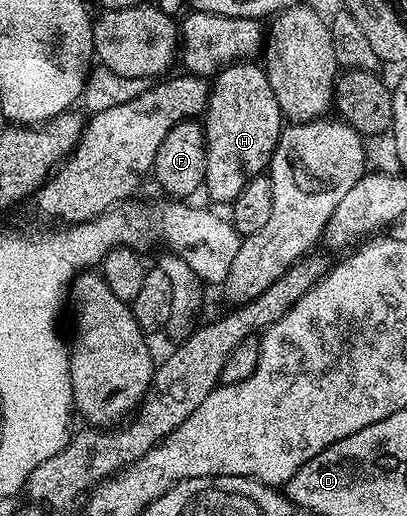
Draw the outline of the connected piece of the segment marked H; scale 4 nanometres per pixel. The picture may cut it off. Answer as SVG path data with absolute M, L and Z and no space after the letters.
M256 61L219 68L210 83L208 106L202 119L206 137L206 177L203 190L216 203L231 204L246 189L246 181L265 174L280 140L282 116L270 89L268 72Z

